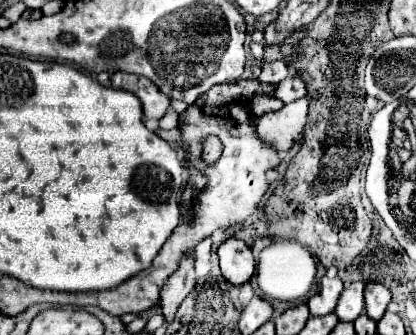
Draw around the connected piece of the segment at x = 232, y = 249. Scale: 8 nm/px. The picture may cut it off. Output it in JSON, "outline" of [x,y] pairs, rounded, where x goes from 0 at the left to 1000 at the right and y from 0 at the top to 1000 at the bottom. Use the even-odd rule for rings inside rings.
{"outline":[[[567,707],[543,713],[524,737],[524,767],[529,767],[534,827],[558,851],[582,851],[601,839],[601,827],[615,809],[615,779],[606,767],[601,737]]]}

